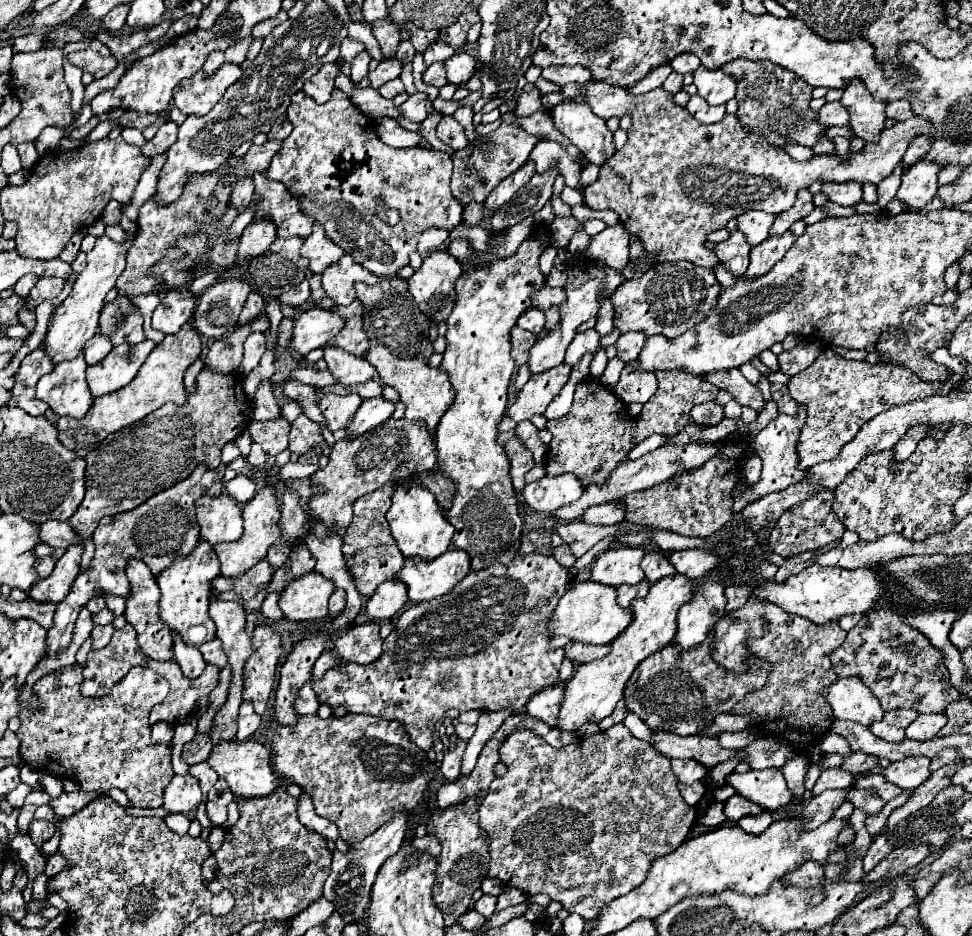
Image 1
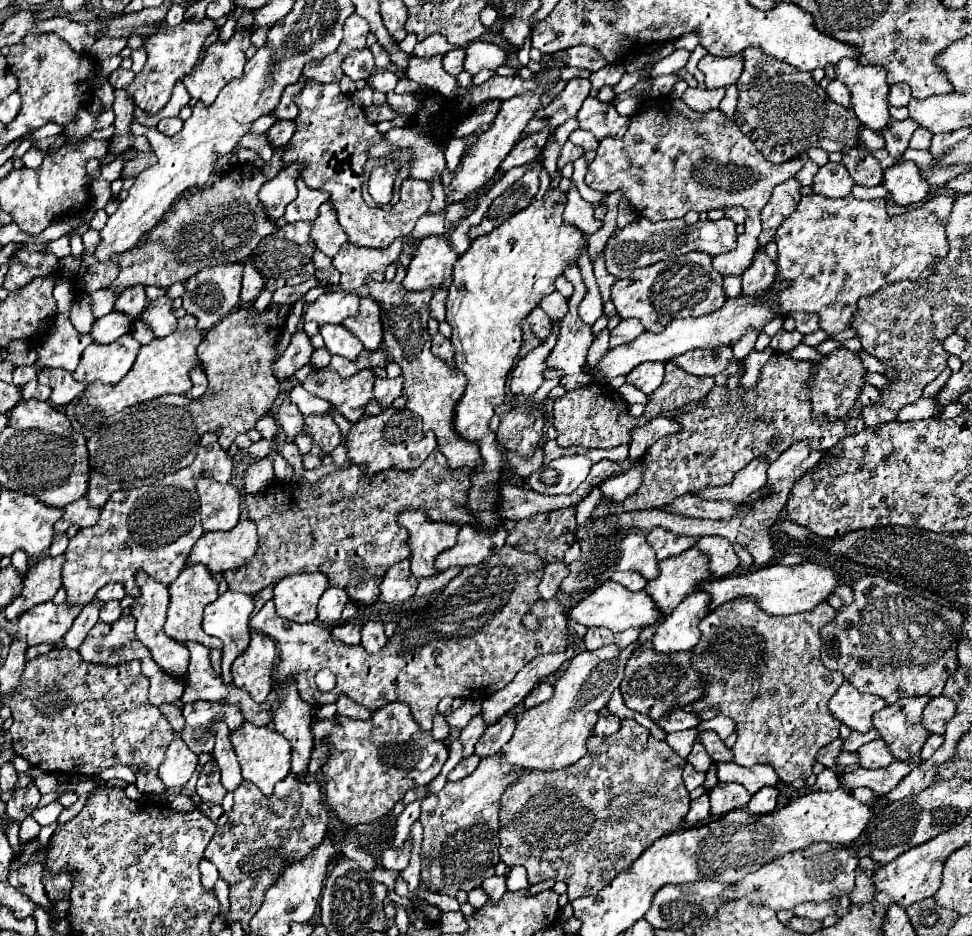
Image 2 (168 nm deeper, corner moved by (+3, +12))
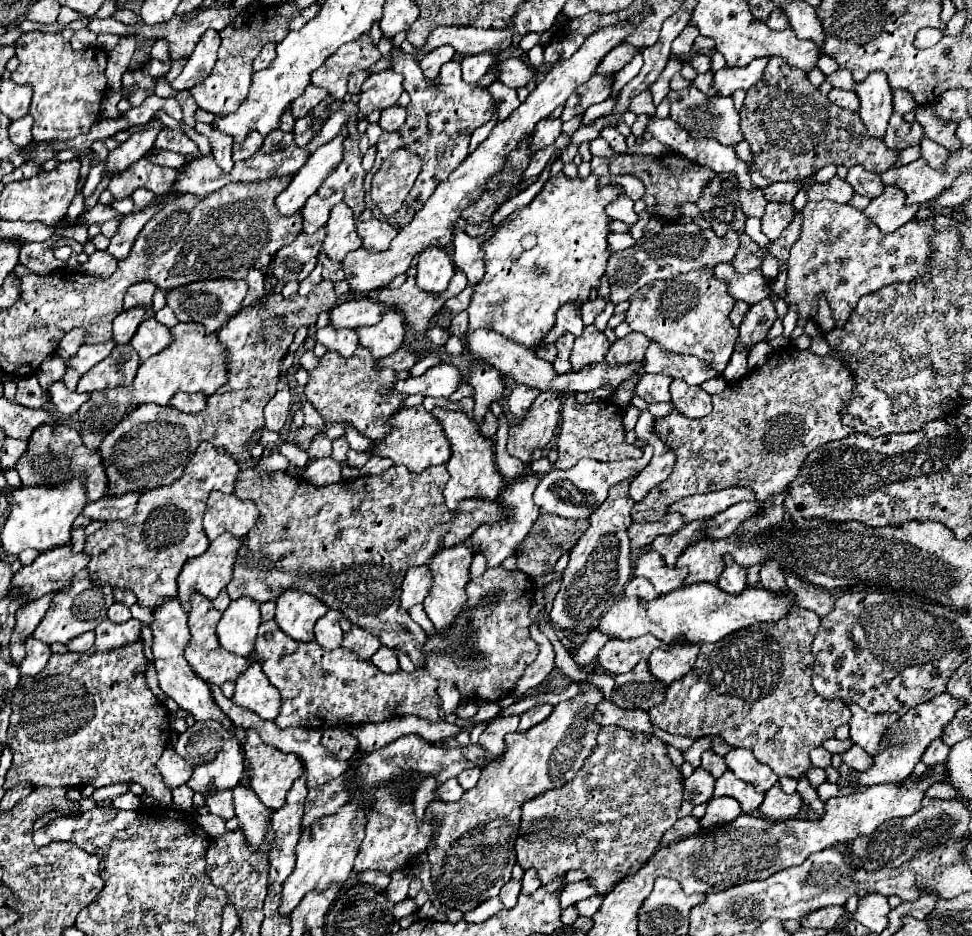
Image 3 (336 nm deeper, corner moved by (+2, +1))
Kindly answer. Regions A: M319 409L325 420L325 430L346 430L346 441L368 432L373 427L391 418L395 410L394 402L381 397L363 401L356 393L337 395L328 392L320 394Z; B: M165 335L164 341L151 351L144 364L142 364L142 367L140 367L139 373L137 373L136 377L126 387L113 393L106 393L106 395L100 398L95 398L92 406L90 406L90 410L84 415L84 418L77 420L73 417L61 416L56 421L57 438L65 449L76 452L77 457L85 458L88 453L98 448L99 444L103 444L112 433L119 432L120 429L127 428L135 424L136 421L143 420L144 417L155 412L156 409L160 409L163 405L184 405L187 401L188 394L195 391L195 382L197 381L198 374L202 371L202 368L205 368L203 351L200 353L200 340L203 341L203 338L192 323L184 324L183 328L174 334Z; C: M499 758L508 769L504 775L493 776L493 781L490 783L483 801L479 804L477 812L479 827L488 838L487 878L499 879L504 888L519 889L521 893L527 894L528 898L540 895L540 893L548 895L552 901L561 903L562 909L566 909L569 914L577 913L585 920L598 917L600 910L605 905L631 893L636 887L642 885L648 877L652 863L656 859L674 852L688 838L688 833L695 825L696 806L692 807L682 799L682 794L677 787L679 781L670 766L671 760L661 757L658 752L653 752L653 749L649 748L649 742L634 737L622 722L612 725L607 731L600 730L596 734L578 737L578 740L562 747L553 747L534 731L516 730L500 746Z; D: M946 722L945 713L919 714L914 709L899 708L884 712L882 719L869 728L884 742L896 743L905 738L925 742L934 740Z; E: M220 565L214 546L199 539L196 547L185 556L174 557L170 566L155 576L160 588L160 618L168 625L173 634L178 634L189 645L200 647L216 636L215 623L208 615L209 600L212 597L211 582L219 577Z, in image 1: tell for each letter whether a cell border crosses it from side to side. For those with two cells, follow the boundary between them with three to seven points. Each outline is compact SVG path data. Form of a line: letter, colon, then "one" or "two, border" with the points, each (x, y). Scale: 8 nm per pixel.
A: two, border (363, 401), (352, 414), (344, 427)
B: two, border (202, 357), (199, 357), (184, 372), (182, 381), (187, 394)
C: one
D: two, border (918, 713), (905, 728), (904, 733), (906, 737)
E: one

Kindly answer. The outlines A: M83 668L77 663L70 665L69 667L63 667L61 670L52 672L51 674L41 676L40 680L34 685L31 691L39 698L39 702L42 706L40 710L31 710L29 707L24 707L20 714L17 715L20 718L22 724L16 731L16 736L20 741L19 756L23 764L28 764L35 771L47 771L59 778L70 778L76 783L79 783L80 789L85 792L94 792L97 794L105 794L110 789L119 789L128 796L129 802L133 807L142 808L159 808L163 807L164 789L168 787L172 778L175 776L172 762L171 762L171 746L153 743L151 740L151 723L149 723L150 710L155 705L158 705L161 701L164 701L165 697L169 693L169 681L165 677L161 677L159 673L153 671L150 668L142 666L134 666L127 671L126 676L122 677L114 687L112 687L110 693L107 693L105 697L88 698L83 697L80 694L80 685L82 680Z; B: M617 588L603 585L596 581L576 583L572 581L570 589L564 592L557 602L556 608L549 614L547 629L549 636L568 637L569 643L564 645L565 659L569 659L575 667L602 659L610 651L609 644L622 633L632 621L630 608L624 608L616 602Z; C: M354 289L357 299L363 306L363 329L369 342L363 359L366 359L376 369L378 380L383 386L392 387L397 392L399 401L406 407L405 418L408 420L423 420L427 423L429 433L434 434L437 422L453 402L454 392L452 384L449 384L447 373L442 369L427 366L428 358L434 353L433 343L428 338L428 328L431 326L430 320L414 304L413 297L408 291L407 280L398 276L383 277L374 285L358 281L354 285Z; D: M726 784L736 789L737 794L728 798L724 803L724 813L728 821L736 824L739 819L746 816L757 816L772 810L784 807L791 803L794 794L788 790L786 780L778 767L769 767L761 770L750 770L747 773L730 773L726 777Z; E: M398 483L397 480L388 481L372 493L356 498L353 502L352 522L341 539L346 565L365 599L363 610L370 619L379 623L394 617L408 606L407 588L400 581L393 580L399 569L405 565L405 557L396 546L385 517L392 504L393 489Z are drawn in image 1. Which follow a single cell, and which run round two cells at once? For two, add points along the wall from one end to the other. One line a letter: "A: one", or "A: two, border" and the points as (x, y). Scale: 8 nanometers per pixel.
A: one
B: two, border (572, 641), (578, 640), (584, 643), (608, 645)
C: one
D: two, border (737, 794), (742, 794), (757, 802), (767, 811)
E: two, border (392, 580), (384, 580), (365, 599)

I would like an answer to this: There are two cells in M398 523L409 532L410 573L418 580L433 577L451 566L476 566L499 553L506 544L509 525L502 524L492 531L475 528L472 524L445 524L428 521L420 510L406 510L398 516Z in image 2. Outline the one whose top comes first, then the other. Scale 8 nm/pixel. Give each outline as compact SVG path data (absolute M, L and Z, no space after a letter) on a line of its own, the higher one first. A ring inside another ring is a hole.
M406 510L398 516L398 523L409 532L409 548L411 549L410 556L410 573L418 580L424 577L433 577L438 574L435 565L437 556L443 551L447 551L454 547L458 541L460 531L459 524L445 524L442 522L428 521L424 512L420 510Z
M472 524L460 526L458 541L454 547L437 556L435 561L438 574L451 566L476 566L499 553L506 544L509 525L502 524L492 531L475 528Z

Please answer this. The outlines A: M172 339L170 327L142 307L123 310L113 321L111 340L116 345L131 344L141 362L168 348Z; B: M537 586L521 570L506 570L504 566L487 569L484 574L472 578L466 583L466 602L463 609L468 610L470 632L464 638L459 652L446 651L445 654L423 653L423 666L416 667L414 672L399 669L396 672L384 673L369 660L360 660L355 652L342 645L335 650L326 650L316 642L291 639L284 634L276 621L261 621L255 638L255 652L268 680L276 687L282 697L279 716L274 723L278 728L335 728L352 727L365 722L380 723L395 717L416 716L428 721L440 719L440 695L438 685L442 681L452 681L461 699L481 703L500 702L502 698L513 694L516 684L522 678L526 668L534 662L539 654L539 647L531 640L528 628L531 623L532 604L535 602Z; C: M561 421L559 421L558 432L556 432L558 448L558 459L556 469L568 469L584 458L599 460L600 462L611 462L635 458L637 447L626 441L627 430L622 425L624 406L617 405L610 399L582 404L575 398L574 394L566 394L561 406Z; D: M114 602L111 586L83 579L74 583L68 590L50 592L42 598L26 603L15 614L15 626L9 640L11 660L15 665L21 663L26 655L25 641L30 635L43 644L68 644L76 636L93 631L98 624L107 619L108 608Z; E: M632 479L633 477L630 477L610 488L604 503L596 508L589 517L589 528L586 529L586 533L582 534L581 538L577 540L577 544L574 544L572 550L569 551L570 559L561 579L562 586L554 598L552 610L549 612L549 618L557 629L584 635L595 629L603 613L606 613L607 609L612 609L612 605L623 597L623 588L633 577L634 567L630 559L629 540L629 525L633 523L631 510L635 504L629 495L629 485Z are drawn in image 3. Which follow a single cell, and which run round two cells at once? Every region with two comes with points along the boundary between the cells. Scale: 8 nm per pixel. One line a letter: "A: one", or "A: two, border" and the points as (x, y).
A: two, border (148, 313), (137, 326), (129, 343)
B: one
C: one
D: two, border (54, 593), (45, 614), (31, 635)
E: one

